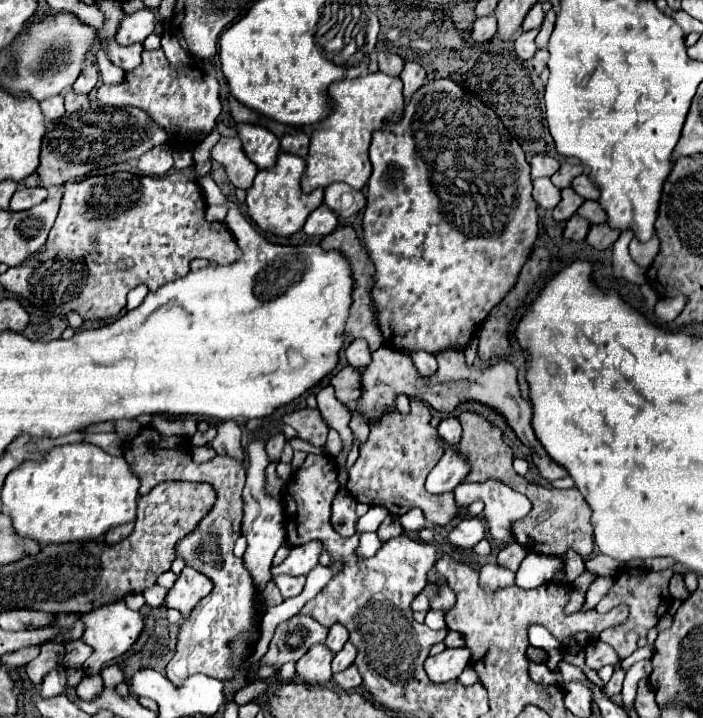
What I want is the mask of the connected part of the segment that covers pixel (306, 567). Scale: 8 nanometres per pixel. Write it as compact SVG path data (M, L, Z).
M308 541L304 545L292 547L290 555L276 567L272 567L272 575L308 575L322 555L324 545L320 541Z

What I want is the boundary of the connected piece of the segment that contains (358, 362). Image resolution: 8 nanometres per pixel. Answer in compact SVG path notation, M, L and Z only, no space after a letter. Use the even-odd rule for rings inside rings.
M354 339L348 347L346 347L346 359L352 367L356 369L364 369L370 361L370 349L366 345L364 339Z

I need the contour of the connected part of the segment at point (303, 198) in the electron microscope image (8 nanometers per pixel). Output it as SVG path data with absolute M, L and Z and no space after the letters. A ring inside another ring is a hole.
M280 153L278 161L272 169L266 171L258 171L252 187L248 189L248 197L246 197L246 207L248 207L248 217L262 229L280 237L288 237L296 231L302 229L306 217L322 205L324 199L324 189L322 193L310 193L304 195L300 189L300 179L306 171L306 161L298 155L292 153Z

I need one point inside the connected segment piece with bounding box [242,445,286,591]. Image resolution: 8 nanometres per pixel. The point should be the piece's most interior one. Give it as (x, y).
(263, 525)

